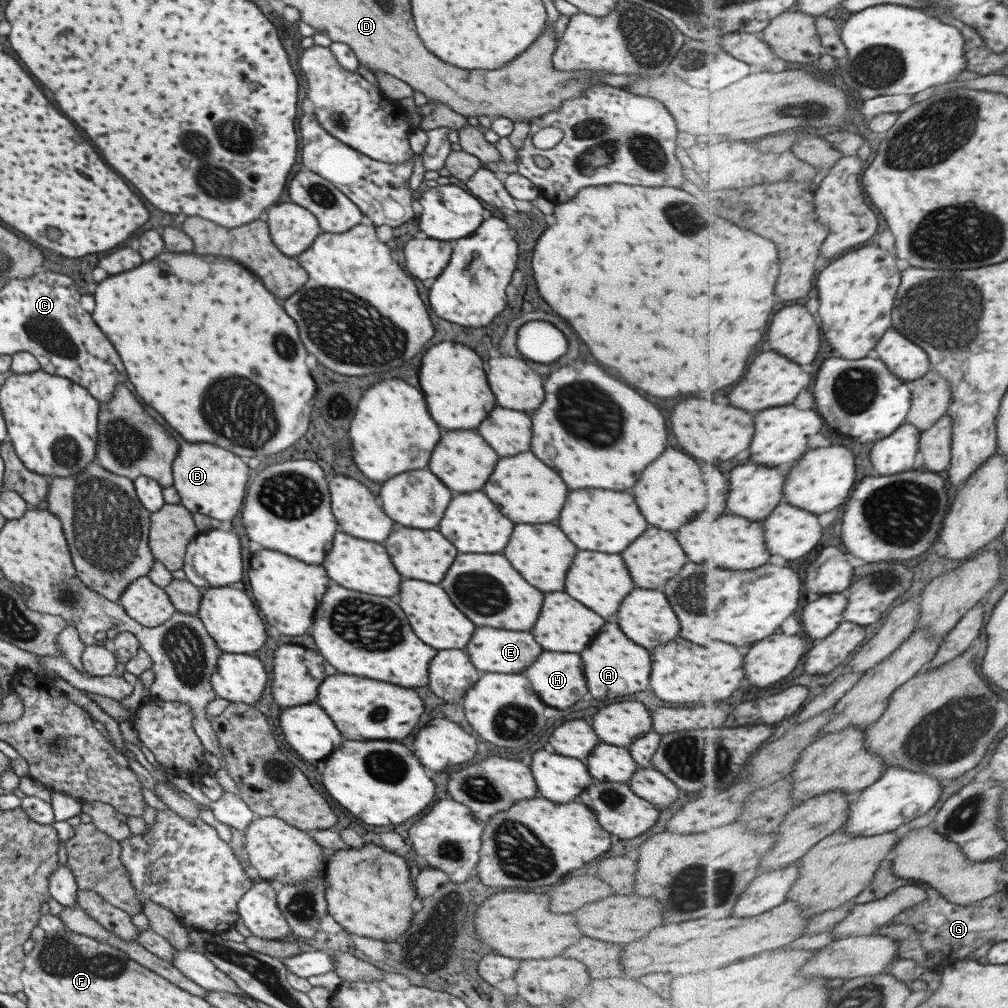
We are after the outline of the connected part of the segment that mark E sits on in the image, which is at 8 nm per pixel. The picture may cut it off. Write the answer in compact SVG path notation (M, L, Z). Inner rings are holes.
M475 628L471 640L465 646L465 652L471 664L483 673L521 674L529 668L529 664L541 654L541 646L533 642L529 632L513 632L513 630L497 630L497 628Z

